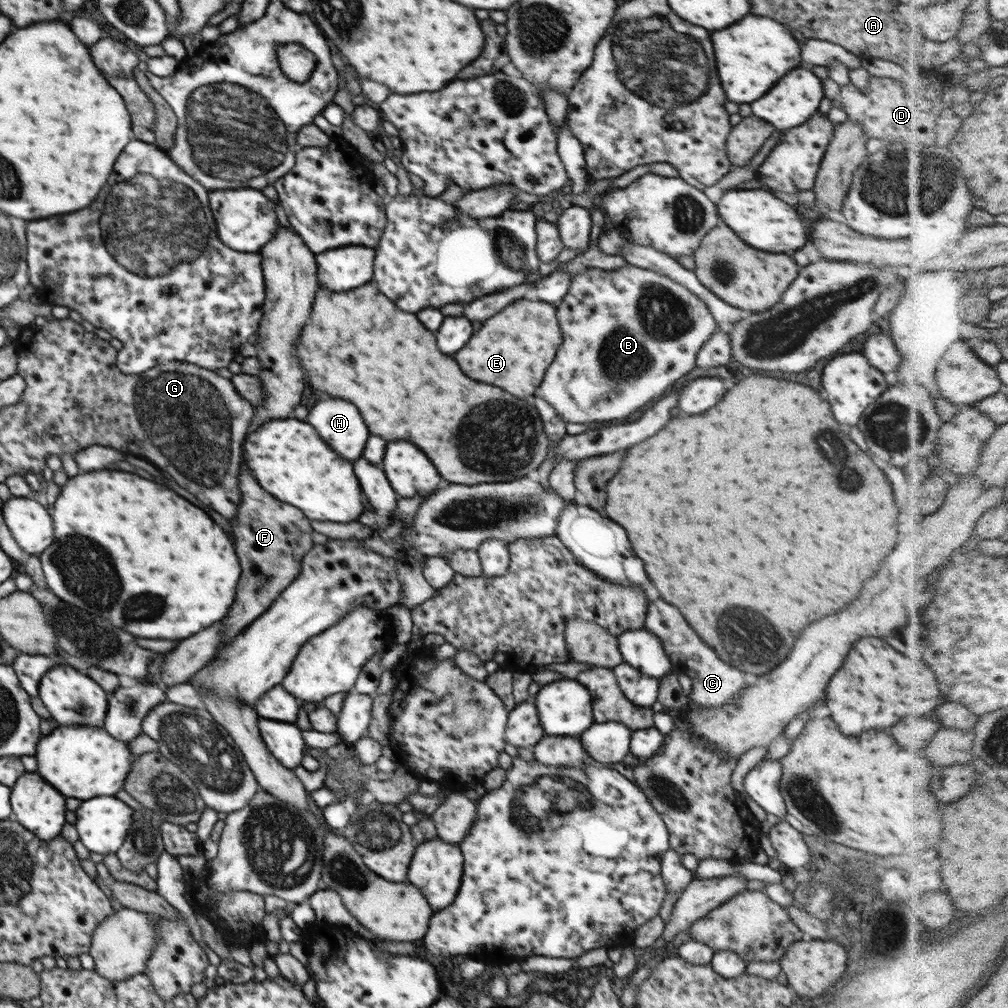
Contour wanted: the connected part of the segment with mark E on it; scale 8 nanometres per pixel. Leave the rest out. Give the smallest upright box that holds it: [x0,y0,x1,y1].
[454,299,563,399]

